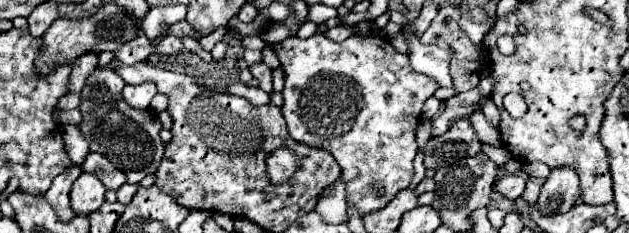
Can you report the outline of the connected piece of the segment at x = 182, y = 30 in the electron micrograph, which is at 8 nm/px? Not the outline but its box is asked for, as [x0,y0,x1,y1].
[150,20,200,46]

